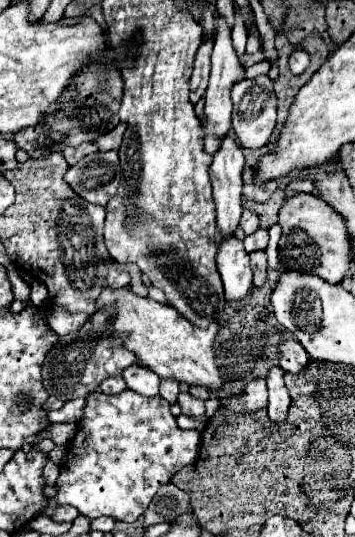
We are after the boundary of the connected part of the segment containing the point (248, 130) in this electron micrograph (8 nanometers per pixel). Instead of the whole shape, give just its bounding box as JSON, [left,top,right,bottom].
[232,74,276,148]

